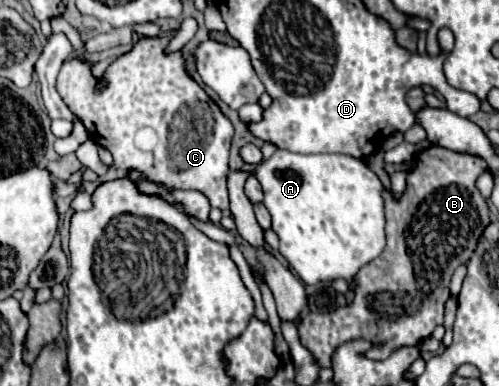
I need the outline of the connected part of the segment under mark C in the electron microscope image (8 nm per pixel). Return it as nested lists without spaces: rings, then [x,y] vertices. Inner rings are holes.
[[[174,30],[136,40],[100,78],[92,74],[90,62],[70,58],[58,72],[56,90],[82,120],[88,136],[114,156],[112,170],[100,176],[98,182],[122,178],[126,170],[136,168],[152,182],[168,188],[200,190],[208,196],[211,207],[228,210],[226,174],[230,172],[228,152],[234,126],[188,74],[182,52],[164,52],[172,38]]]

